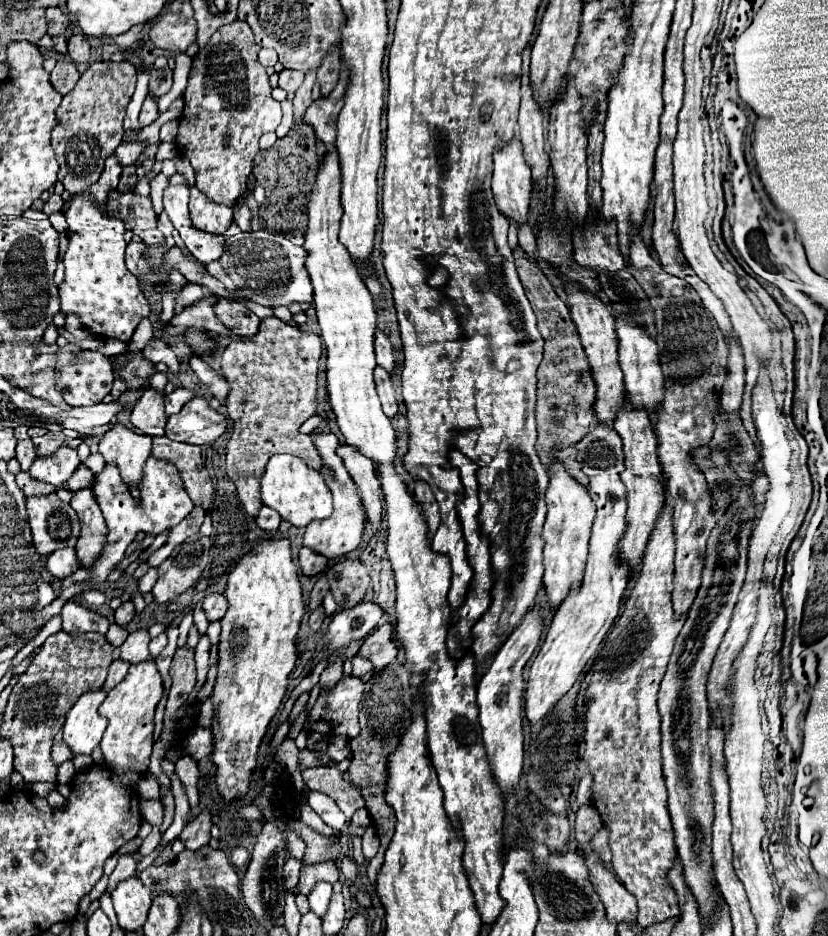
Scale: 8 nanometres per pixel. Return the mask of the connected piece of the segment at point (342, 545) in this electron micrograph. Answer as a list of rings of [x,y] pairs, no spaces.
[[[325,430],[325,432],[311,432],[309,434],[317,452],[321,452],[321,468],[319,474],[323,476],[325,484],[329,486],[329,490],[333,492],[333,514],[325,520],[313,520],[307,530],[305,530],[305,538],[303,538],[303,546],[309,546],[311,550],[327,556],[327,558],[339,558],[351,550],[355,550],[361,542],[363,536],[363,524],[365,524],[365,514],[363,514],[363,506],[361,506],[361,496],[355,488],[355,482],[351,480],[349,472],[345,470],[341,458],[337,456],[337,446],[339,446],[339,438]]]

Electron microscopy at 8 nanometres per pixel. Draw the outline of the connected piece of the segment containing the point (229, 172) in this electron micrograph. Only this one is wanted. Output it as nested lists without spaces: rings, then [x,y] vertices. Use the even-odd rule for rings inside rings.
[[[235,20],[233,24],[221,26],[203,48],[203,52],[197,54],[187,90],[183,94],[185,108],[179,120],[179,134],[175,138],[177,150],[187,156],[191,166],[195,168],[195,186],[205,196],[209,196],[209,200],[225,206],[235,206],[235,198],[245,190],[247,176],[253,168],[253,158],[259,152],[261,134],[275,132],[281,122],[281,104],[271,98],[267,70],[257,60],[259,50],[261,46],[253,40],[253,30],[249,28],[249,24]]]

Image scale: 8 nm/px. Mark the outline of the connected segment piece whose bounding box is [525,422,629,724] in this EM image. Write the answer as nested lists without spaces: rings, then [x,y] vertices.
[[[593,424],[589,432],[575,444],[577,462],[581,464],[585,476],[589,478],[589,494],[597,506],[597,518],[591,528],[589,540],[589,560],[585,566],[585,576],[577,592],[569,592],[557,608],[545,642],[535,656],[525,686],[525,714],[531,724],[543,720],[553,712],[559,698],[575,684],[585,662],[595,656],[601,640],[609,632],[613,620],[619,616],[619,604],[629,580],[629,566],[615,556],[621,534],[627,532],[627,490],[621,480],[623,466],[623,444],[621,436],[607,424]]]

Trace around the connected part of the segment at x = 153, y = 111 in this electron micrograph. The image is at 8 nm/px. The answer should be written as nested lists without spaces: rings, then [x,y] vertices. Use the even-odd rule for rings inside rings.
[[[147,96],[145,98],[145,102],[143,102],[143,108],[141,108],[141,114],[139,114],[139,126],[143,128],[143,126],[149,126],[151,122],[155,122],[157,120],[157,102],[151,98],[151,96]]]

